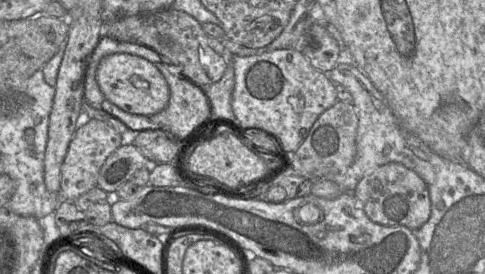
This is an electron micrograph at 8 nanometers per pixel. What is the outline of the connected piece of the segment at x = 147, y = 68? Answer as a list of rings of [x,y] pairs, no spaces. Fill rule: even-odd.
[[[118,53],[104,57],[98,65],[96,80],[106,100],[131,114],[152,116],[169,103],[170,90],[163,74],[154,64],[139,56]]]

